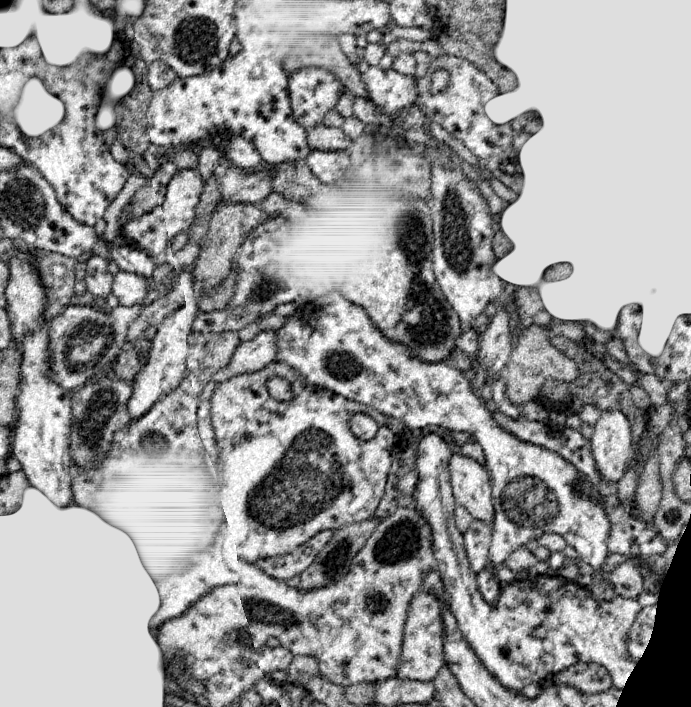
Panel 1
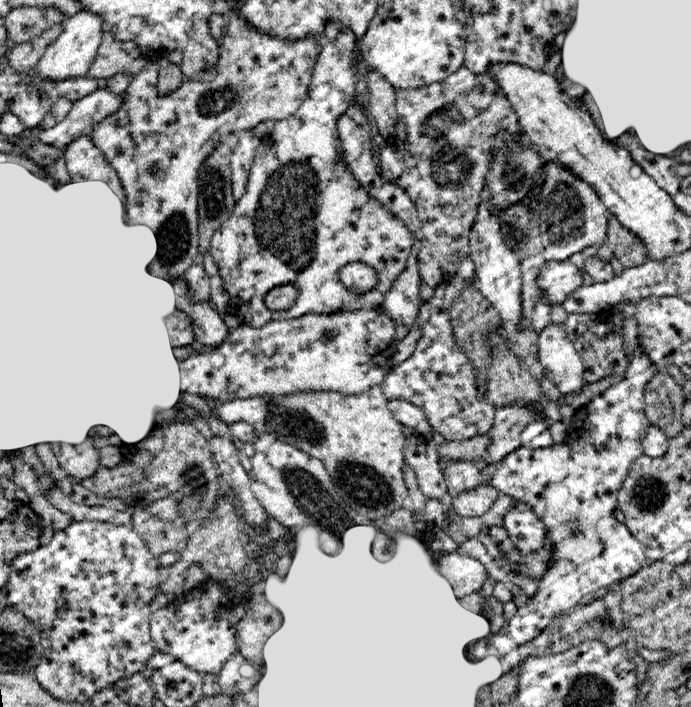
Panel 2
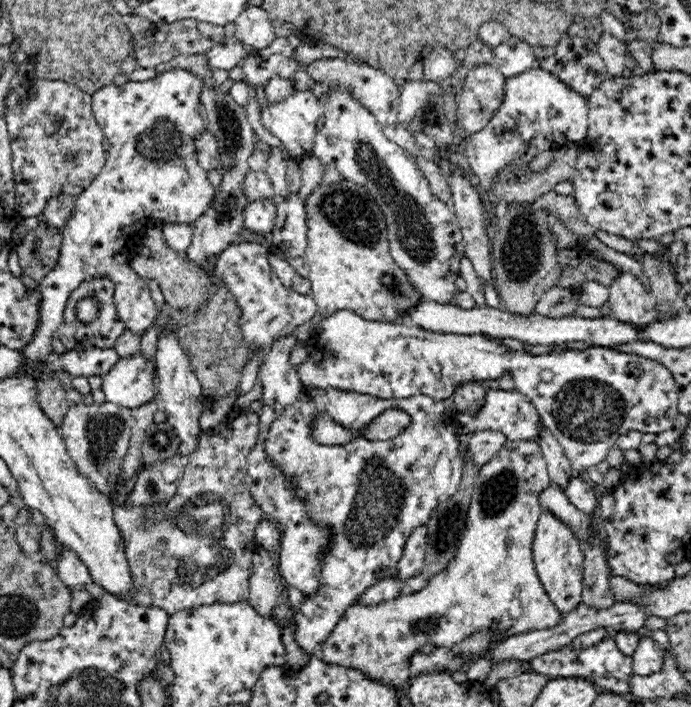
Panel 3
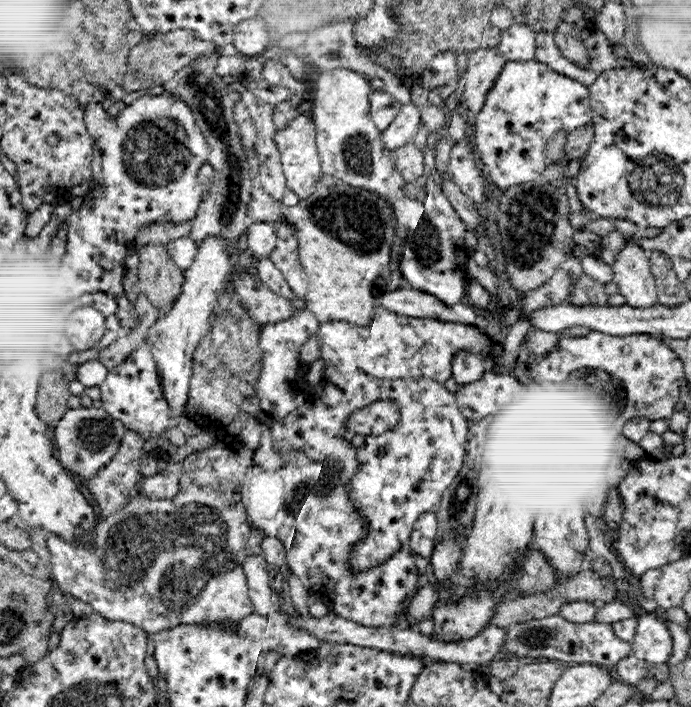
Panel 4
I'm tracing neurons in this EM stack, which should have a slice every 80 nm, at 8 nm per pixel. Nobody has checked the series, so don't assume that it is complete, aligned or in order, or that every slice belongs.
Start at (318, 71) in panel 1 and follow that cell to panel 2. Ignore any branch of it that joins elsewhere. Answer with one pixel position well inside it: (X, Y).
(524, 530)

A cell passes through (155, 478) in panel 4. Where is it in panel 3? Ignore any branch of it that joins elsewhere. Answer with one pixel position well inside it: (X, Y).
(157, 484)

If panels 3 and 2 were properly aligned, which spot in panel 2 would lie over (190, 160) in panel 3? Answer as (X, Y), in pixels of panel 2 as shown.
(536, 513)

